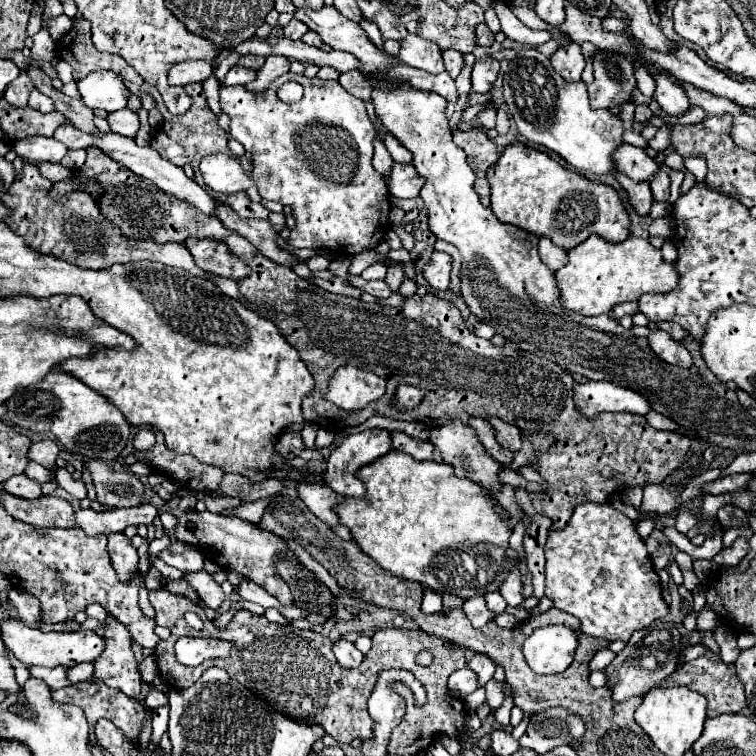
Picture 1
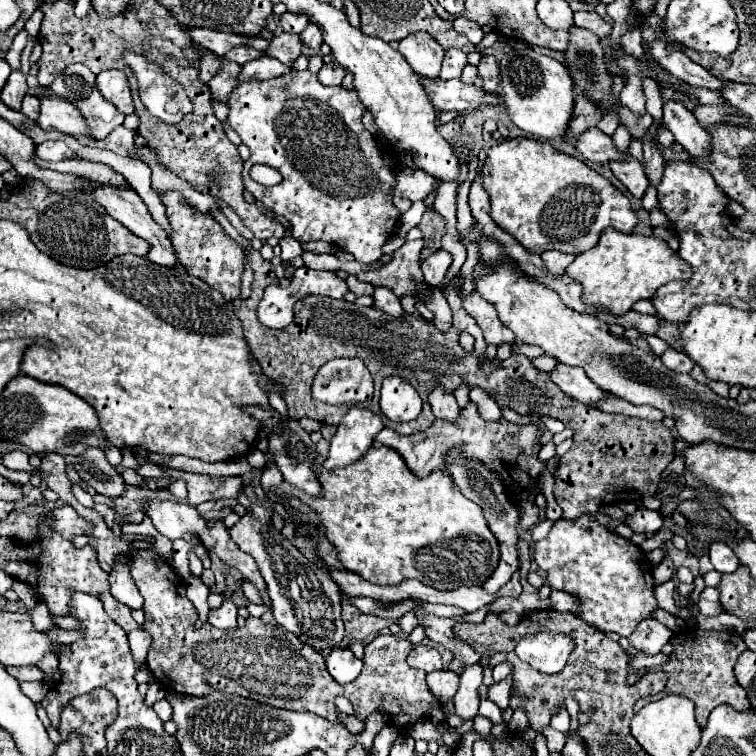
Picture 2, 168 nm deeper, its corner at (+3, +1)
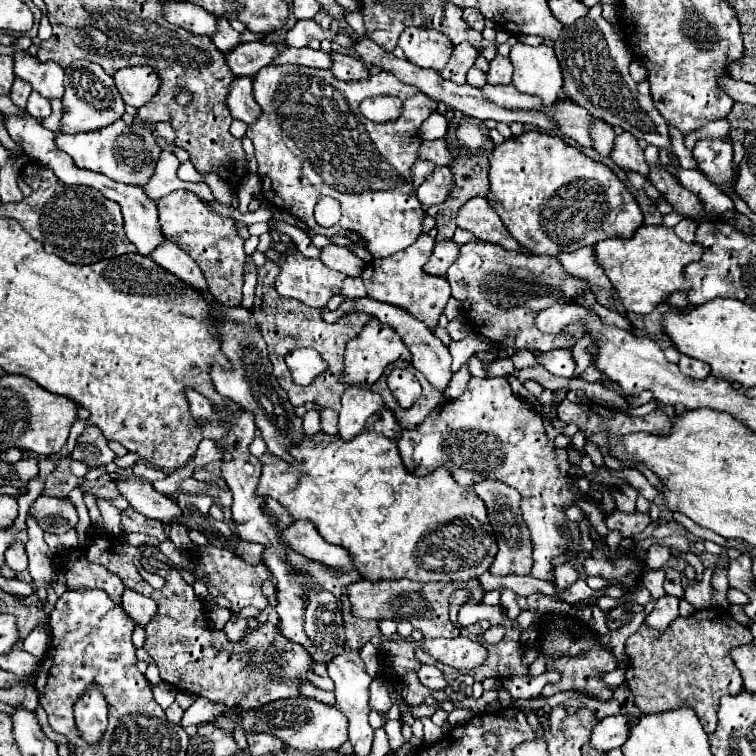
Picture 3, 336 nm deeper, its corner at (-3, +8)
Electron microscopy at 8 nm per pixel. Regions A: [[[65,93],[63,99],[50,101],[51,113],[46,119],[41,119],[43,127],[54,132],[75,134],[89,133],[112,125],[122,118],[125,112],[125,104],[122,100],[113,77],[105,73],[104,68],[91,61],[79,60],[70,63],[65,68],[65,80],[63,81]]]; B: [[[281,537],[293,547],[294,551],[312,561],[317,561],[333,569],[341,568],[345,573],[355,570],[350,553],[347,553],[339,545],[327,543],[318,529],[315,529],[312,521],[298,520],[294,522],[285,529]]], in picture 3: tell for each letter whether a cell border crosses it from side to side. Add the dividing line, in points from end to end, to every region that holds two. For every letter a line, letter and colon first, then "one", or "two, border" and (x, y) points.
A: two, border (61, 99), (63, 111), (60, 118), (60, 128), (62, 131)
B: one

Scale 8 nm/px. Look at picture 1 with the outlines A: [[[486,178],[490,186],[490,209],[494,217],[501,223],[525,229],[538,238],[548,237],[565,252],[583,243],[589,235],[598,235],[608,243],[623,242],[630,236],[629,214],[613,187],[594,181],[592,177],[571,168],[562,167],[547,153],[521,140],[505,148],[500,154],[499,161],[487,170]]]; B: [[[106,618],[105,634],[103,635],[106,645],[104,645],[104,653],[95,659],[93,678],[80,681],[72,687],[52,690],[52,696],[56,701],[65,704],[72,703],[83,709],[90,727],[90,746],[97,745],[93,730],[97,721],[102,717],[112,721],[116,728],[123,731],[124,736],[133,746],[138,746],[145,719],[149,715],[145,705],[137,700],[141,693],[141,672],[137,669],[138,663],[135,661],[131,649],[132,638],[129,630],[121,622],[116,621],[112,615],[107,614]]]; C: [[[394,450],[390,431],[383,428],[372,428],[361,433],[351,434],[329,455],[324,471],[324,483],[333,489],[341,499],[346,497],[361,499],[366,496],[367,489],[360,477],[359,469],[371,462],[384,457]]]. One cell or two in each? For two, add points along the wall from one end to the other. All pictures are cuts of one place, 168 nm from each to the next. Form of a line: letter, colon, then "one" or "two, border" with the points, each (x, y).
A: one
B: two, border (93, 678), (100, 678), (110, 686), (120, 688), (126, 694), (136, 698)
C: one

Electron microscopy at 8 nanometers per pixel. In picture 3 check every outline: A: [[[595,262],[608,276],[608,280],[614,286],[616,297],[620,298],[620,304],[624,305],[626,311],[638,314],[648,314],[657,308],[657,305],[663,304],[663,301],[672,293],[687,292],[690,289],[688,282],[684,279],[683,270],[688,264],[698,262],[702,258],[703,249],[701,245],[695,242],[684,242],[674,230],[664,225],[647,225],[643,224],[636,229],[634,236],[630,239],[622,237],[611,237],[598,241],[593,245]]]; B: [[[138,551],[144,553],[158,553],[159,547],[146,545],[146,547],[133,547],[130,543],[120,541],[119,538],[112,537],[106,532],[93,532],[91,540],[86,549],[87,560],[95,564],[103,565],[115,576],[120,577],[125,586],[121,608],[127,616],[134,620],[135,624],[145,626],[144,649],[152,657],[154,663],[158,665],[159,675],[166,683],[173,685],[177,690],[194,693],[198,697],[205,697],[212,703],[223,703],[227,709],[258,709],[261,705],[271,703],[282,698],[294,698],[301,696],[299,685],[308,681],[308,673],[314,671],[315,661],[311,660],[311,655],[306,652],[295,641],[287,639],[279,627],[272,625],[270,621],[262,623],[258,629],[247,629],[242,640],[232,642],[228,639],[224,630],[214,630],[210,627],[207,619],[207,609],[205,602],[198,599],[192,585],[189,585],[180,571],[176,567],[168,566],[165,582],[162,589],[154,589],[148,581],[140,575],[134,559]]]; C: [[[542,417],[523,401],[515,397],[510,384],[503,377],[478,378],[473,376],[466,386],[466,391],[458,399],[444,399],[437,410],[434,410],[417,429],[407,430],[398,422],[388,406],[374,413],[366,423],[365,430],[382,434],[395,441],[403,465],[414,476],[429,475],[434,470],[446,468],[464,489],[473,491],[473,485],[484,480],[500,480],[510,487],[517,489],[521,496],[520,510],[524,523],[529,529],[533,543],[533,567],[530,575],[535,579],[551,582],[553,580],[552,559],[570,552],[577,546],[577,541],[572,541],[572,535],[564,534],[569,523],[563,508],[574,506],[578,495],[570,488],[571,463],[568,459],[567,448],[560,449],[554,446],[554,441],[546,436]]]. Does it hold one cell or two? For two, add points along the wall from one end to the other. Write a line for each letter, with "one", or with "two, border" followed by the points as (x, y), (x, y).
A: one
B: two, border (125, 588), (133, 588), (146, 594), (155, 602), (155, 612), (152, 618), (144, 625)
C: one

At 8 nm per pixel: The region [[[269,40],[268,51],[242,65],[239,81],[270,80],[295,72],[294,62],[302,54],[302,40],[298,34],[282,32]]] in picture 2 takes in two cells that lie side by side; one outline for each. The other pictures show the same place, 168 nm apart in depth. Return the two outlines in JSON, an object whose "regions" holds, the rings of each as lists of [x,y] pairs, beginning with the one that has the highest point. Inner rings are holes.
{"regions":[[[[282,32],[269,40],[268,55],[280,60],[283,64],[293,65],[302,54],[302,40],[298,34]]],[[[263,53],[262,56],[252,59],[242,65],[239,81],[270,80],[278,76],[295,72],[292,65],[283,64],[280,60]]]]}

